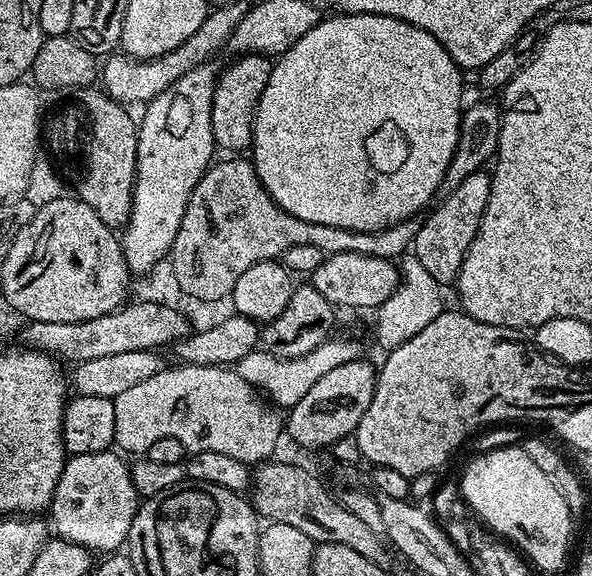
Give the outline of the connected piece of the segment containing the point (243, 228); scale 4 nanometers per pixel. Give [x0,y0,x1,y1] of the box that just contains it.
[192,159,414,262]

